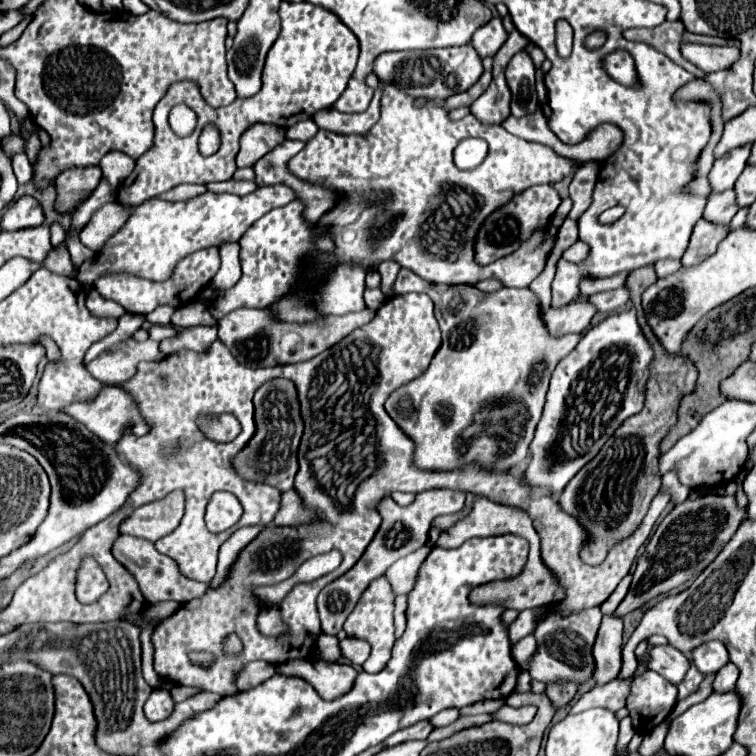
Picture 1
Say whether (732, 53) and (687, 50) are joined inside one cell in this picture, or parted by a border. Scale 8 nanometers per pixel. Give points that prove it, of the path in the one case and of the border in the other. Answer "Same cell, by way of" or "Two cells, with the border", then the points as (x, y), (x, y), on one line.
Same cell, by way of (710, 62)

